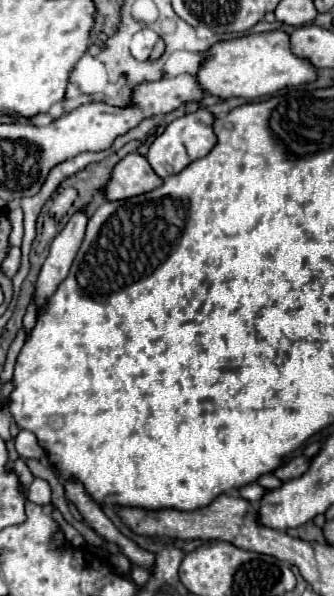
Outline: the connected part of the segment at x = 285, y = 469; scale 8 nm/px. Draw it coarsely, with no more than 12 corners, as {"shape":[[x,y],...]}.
{"shape":[[297,456],[277,468],[283,482],[303,476],[311,460]]}

